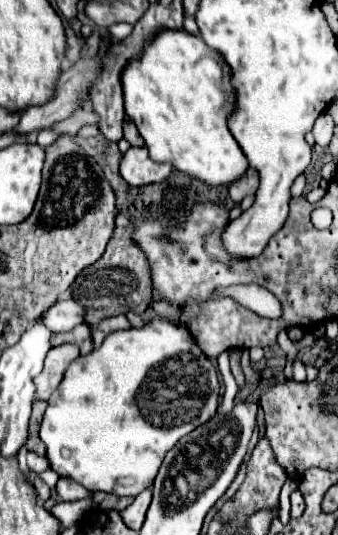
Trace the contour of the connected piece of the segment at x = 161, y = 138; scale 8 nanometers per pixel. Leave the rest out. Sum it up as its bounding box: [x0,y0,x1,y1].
[120,30,248,186]

